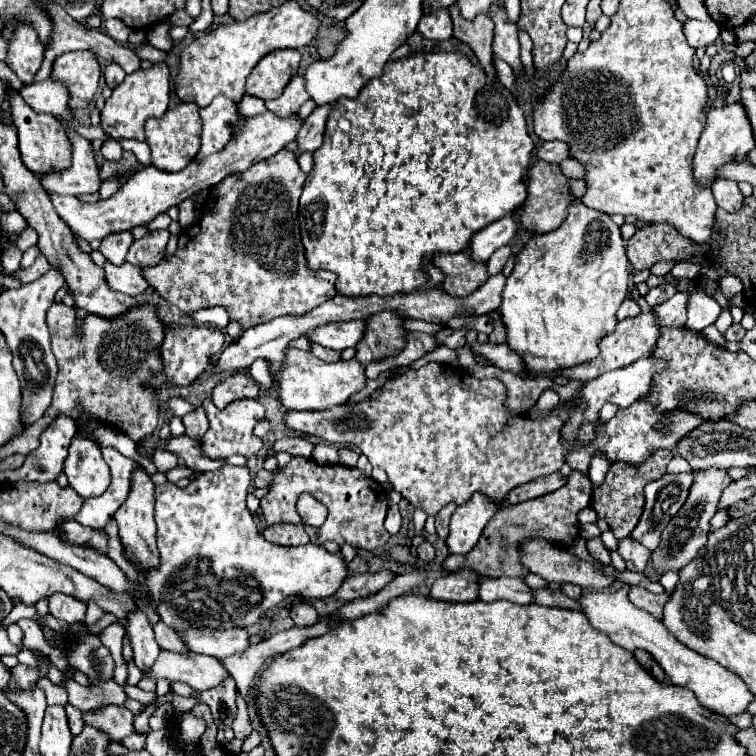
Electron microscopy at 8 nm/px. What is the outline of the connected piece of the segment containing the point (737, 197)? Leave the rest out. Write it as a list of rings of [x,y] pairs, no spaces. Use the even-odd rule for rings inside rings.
[[[717,180],[713,184],[713,196],[715,204],[741,204],[743,194],[737,188],[737,182],[733,180]]]

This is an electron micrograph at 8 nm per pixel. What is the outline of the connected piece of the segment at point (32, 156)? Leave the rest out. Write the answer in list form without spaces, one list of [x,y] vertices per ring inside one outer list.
[[[11,92],[11,120],[17,126],[19,132],[19,152],[21,152],[21,160],[23,164],[35,174],[35,176],[43,176],[47,172],[59,172],[59,170],[67,170],[71,166],[71,142],[65,134],[65,128],[61,122],[57,122],[51,114],[39,114],[33,112],[33,108],[29,108],[29,104],[25,104],[17,92]]]

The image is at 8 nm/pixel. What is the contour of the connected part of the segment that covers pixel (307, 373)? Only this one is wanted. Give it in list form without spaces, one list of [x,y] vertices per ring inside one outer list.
[[[287,348],[283,366],[277,372],[273,372],[269,366],[269,374],[273,378],[273,386],[277,388],[277,398],[281,406],[289,410],[333,408],[347,402],[355,392],[365,386],[365,366],[355,358],[327,364],[323,360],[317,360],[311,352],[303,352],[297,348]]]

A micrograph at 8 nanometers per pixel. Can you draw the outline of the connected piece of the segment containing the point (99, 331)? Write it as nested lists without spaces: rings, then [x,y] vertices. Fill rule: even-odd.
[[[53,304],[47,312],[47,326],[51,332],[51,350],[59,368],[53,402],[43,418],[31,424],[25,434],[1,448],[3,458],[11,454],[31,454],[39,446],[41,432],[61,414],[71,416],[75,422],[81,414],[89,414],[101,424],[127,434],[135,442],[149,436],[157,428],[159,406],[155,390],[143,388],[143,382],[151,380],[153,372],[161,368],[157,348],[161,346],[163,336],[157,310],[151,304],[145,304],[145,308],[137,308],[137,312],[129,312],[129,316],[121,316],[121,320],[87,316],[83,320],[83,332],[77,332],[73,306]]]

